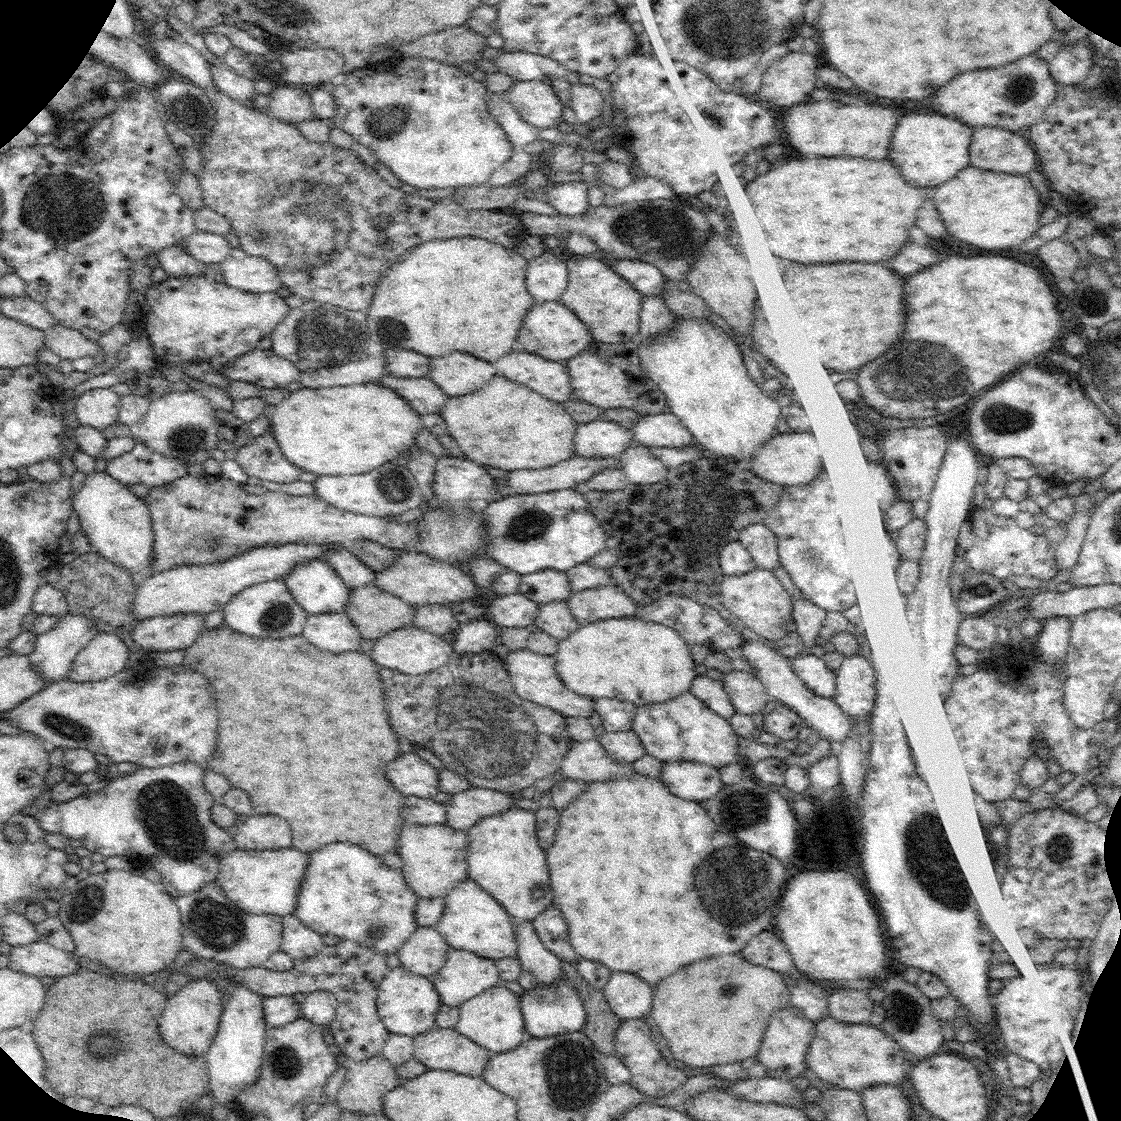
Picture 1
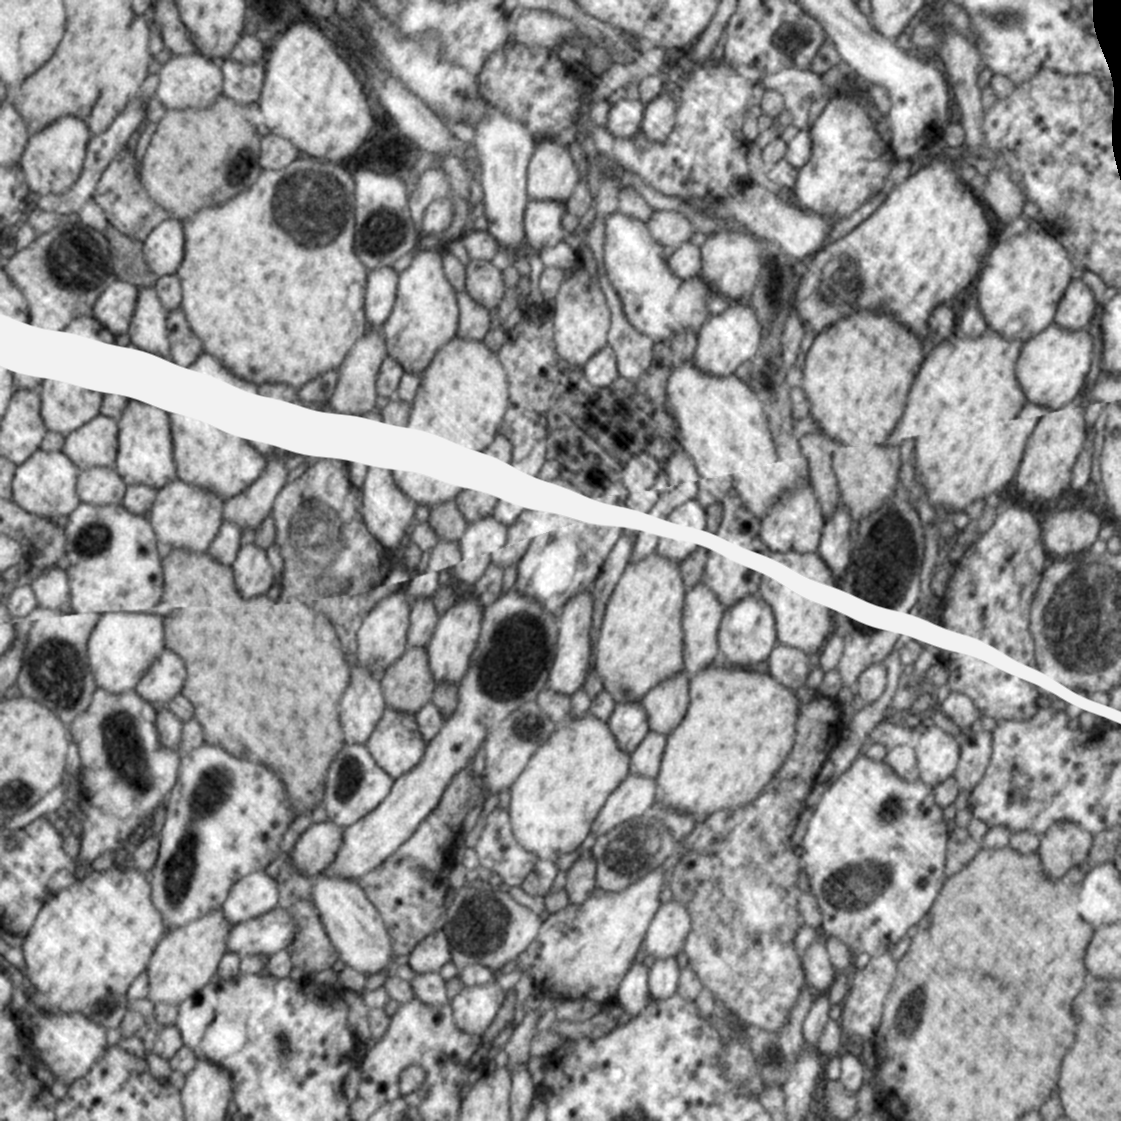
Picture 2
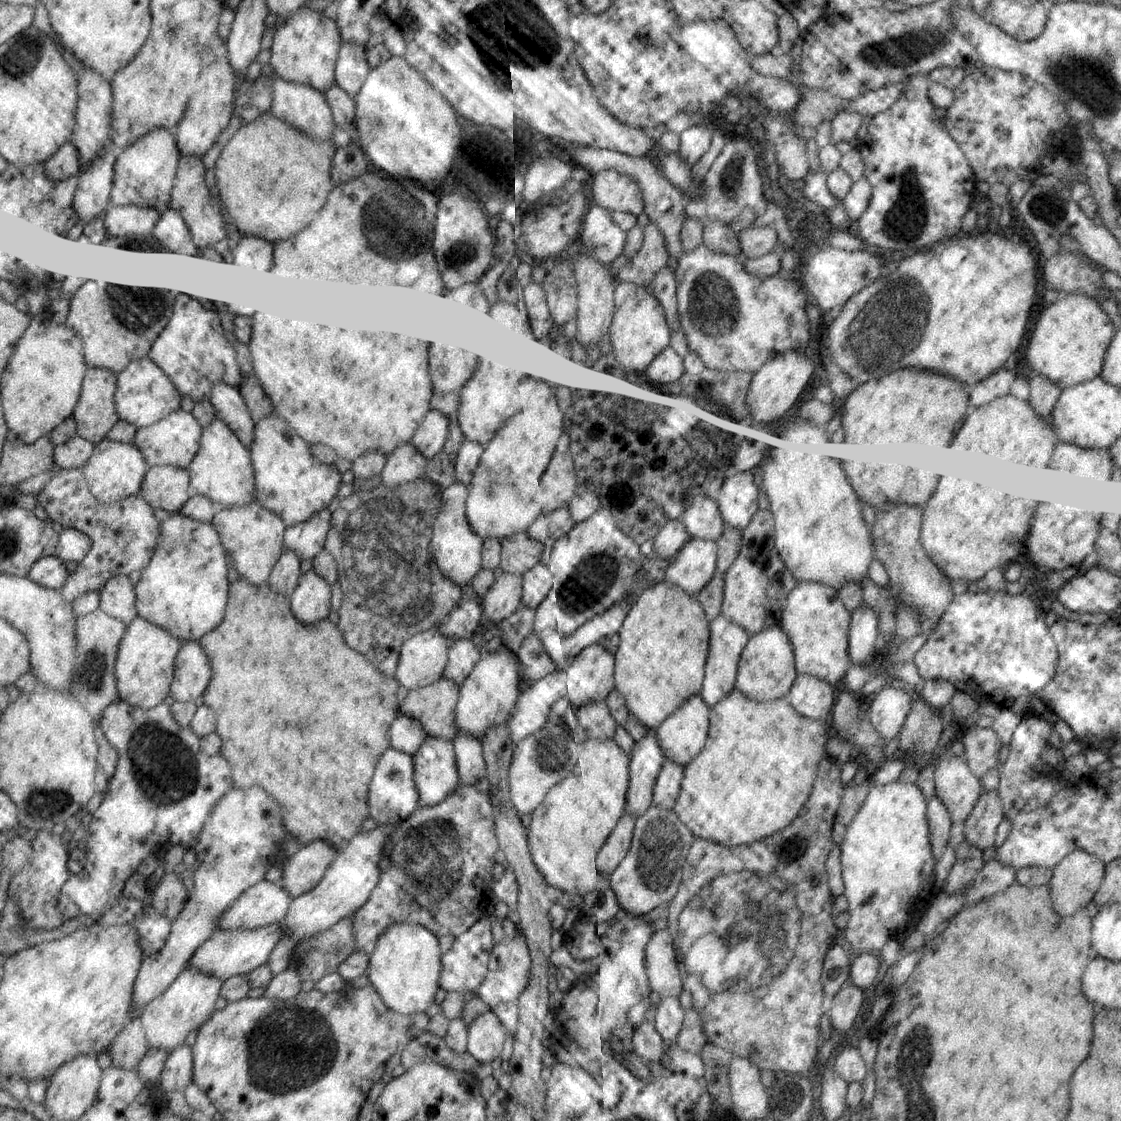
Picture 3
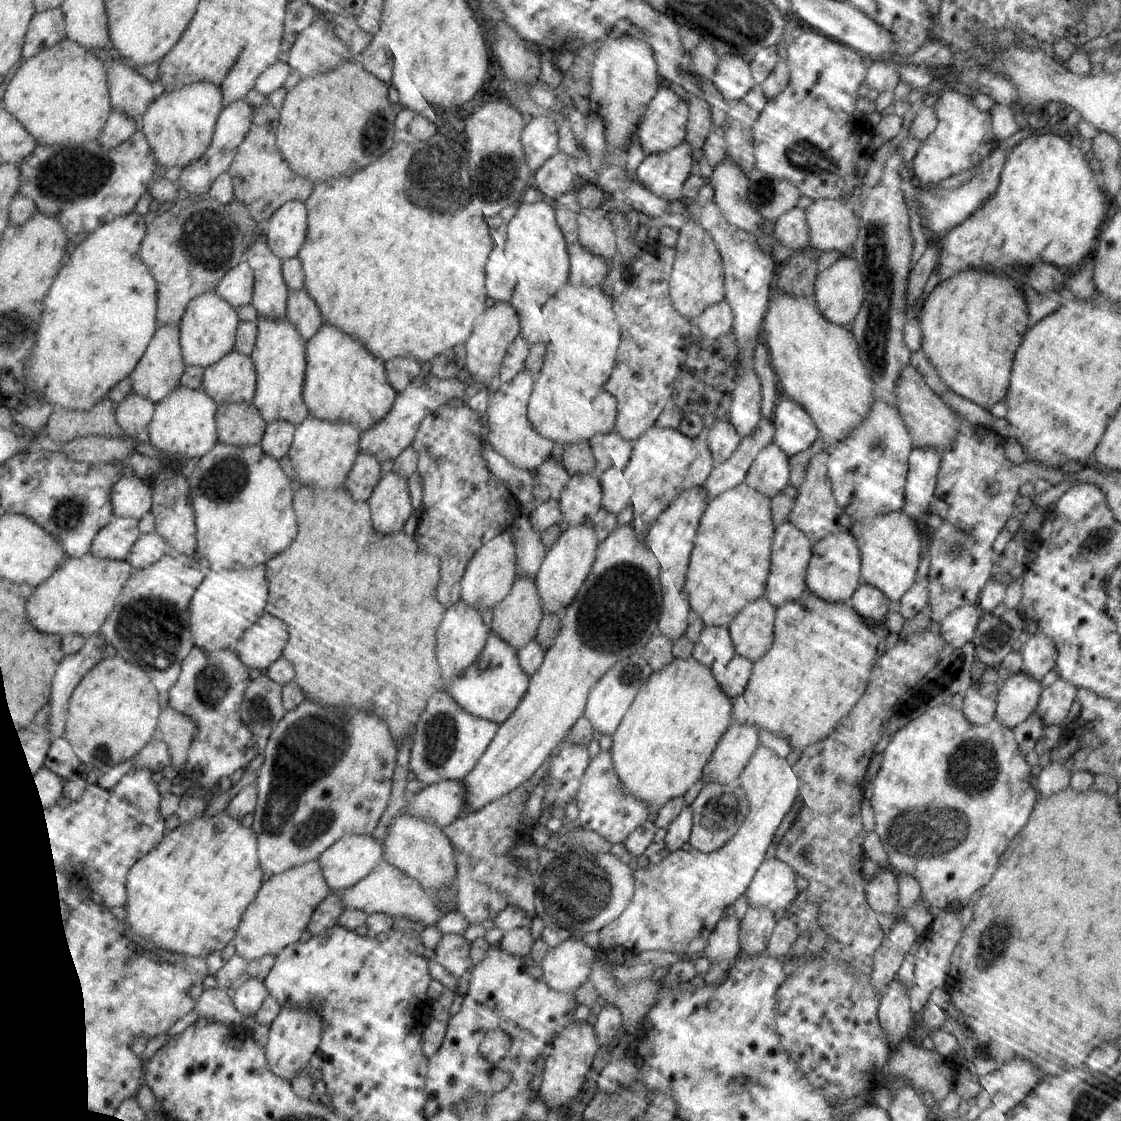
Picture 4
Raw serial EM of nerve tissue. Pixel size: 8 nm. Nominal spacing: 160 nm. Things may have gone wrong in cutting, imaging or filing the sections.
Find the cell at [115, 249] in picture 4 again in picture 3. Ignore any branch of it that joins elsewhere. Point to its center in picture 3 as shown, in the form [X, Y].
[44, 383]

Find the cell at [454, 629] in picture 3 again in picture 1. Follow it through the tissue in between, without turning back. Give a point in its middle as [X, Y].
[478, 635]

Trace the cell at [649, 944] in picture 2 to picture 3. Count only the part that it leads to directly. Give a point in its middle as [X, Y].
[661, 969]

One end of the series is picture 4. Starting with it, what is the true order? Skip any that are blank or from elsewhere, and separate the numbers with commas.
4, 2, 1, 3

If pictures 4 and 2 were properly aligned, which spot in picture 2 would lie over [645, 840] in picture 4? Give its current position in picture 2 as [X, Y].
[548, 878]

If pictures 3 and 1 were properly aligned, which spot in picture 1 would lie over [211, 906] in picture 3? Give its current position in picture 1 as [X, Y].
[77, 704]

